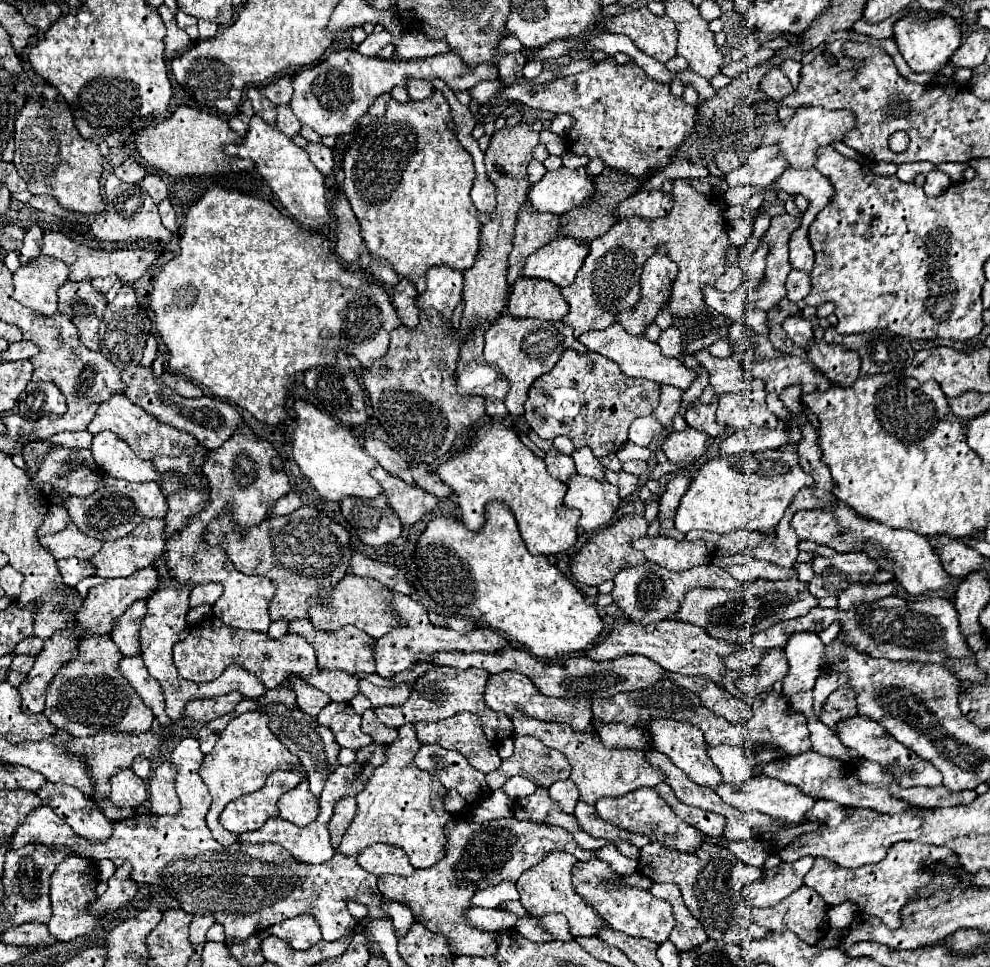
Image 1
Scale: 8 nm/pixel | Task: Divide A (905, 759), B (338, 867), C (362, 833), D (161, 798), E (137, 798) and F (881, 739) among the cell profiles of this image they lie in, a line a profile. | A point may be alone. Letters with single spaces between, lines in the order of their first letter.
A F
B
C
D
E

